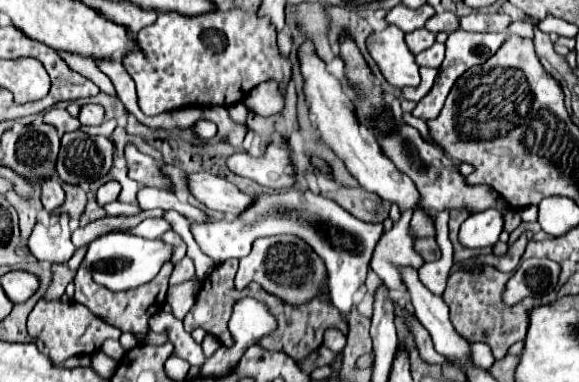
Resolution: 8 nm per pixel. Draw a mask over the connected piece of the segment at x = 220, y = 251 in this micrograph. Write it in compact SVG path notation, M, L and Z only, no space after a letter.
M289 189L277 195L261 195L237 219L197 223L197 225L191 225L191 231L201 251L209 255L217 265L231 257L237 257L237 259L245 257L251 251L251 243L259 237L281 235L281 233L291 233L291 235L301 237L325 261L325 267L329 273L329 301L339 309L341 319L345 323L349 321L353 297L359 285L363 285L365 281L371 253L383 235L383 229L379 223L365 223L353 217L351 213L347 213L335 201L323 195L315 195L311 191L297 191L297 189Z

